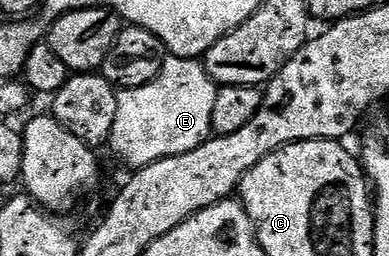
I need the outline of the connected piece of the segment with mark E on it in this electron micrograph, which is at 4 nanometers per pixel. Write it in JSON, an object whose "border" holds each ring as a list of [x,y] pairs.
{"border":[[[168,55],[161,66],[161,74],[153,78],[153,82],[145,82],[145,86],[125,88],[117,98],[117,119],[113,122],[113,130],[109,148],[115,151],[115,156],[123,164],[128,164],[131,170],[138,170],[157,162],[161,158],[169,158],[177,154],[185,154],[189,150],[197,150],[213,133],[213,101],[217,99],[219,88],[206,67],[198,59],[186,60],[180,56]]]}

